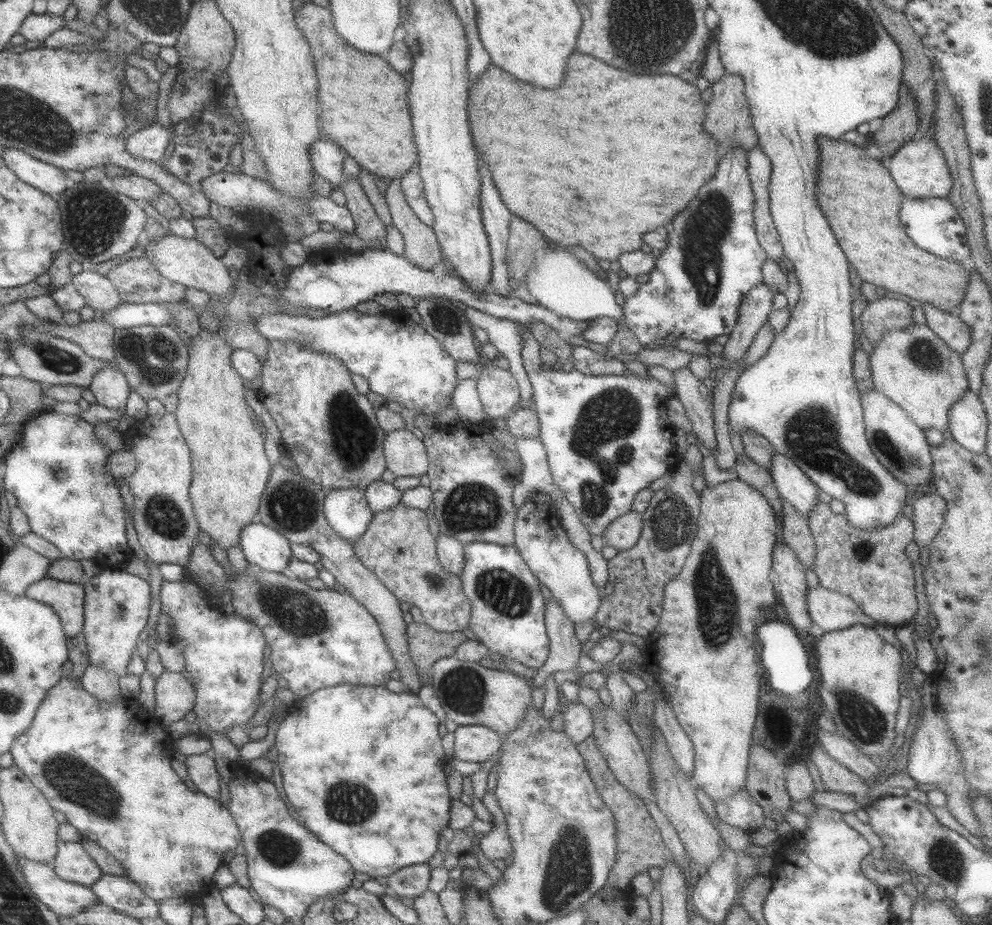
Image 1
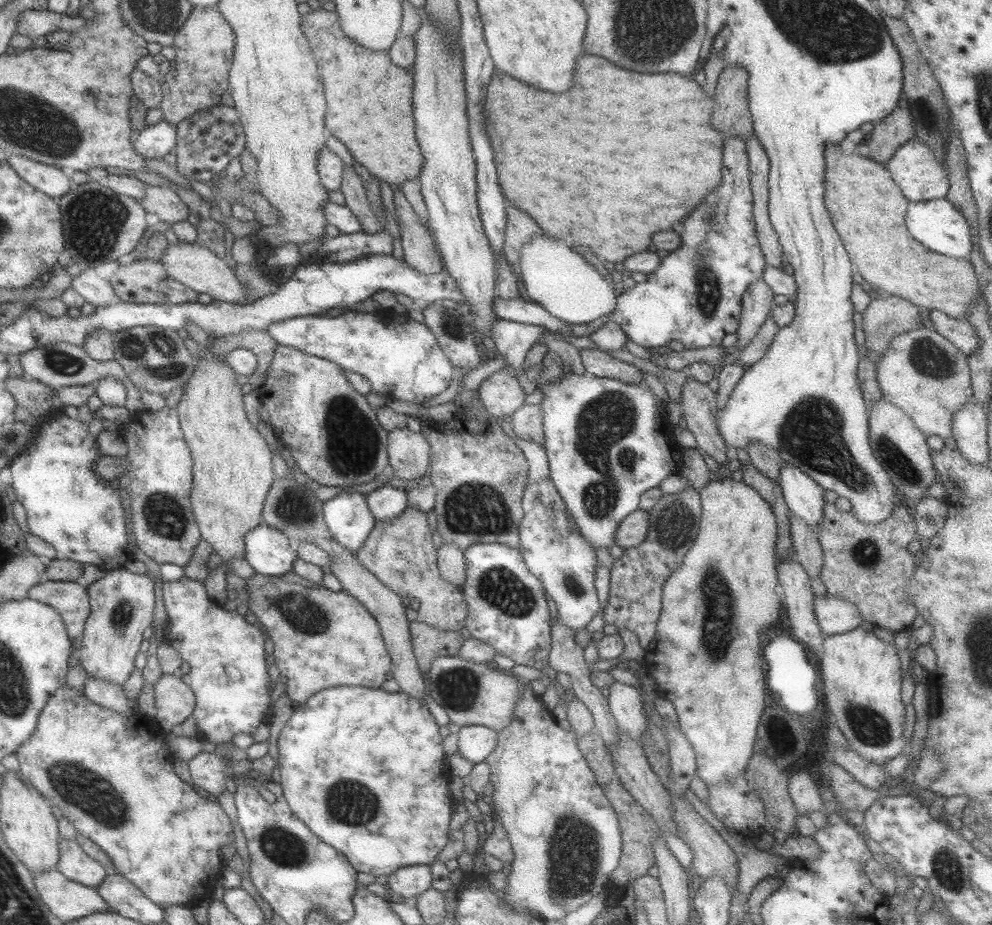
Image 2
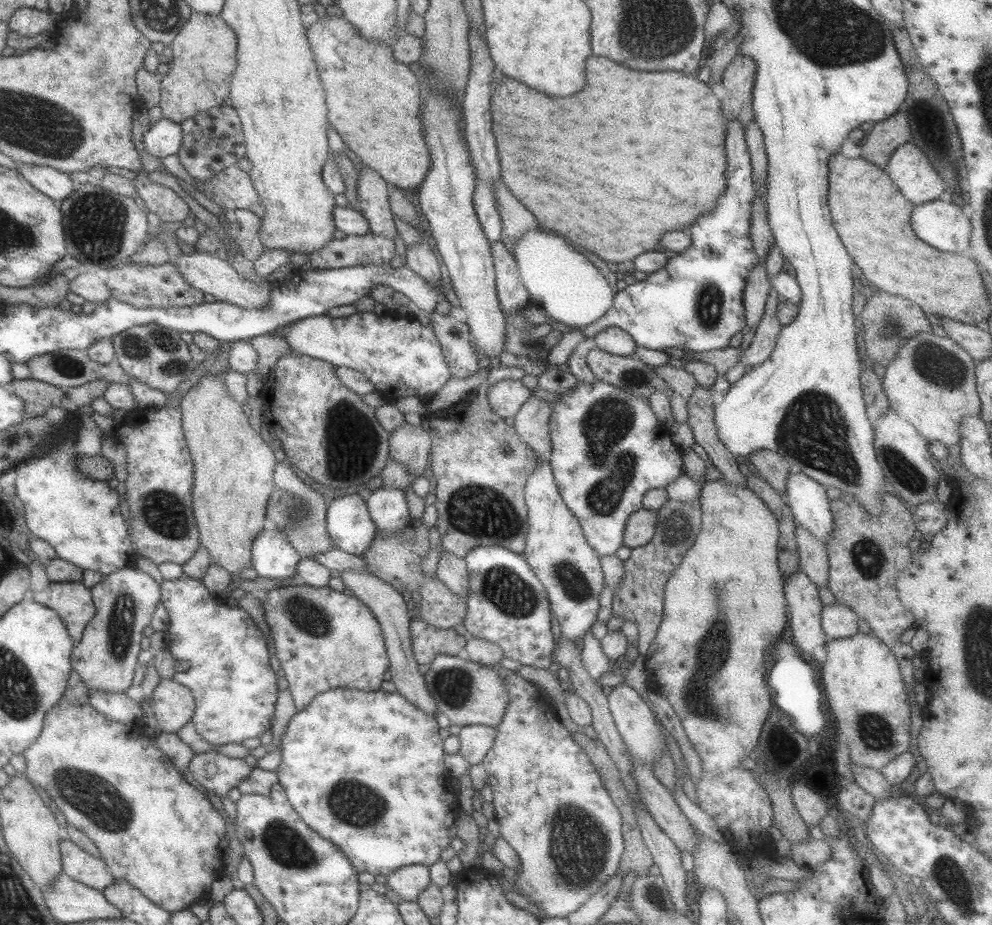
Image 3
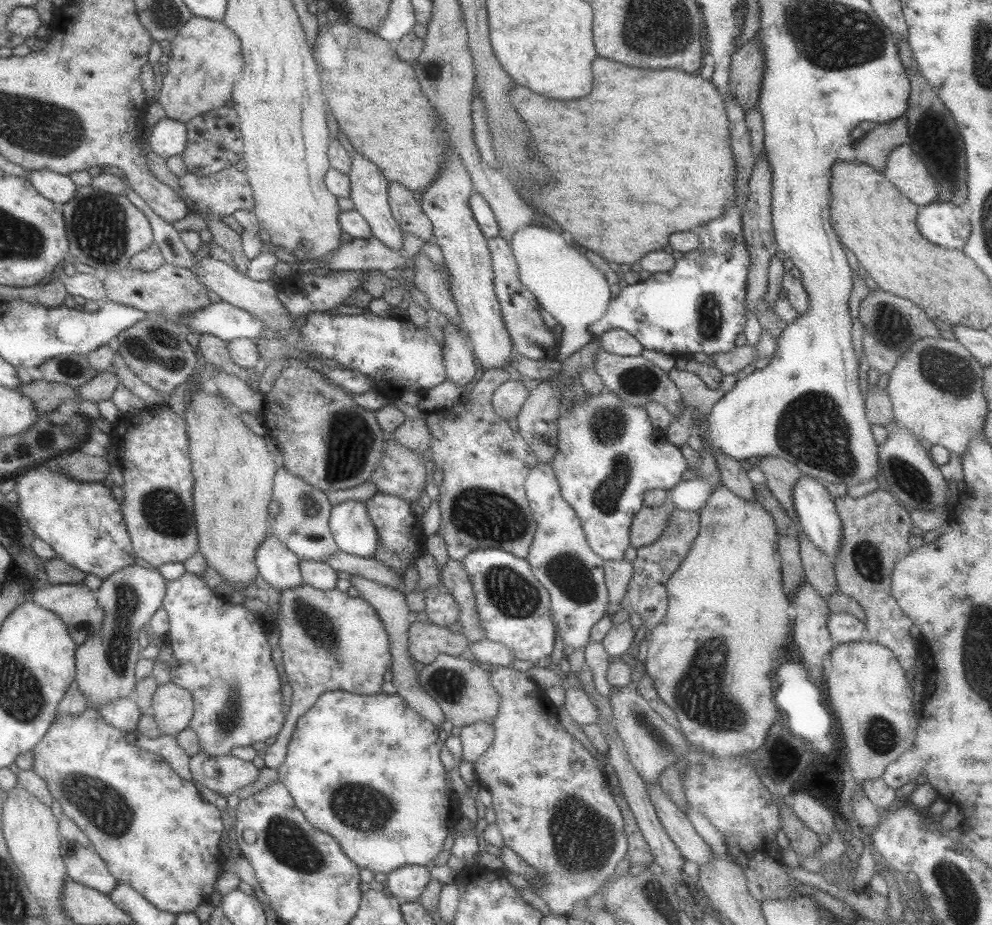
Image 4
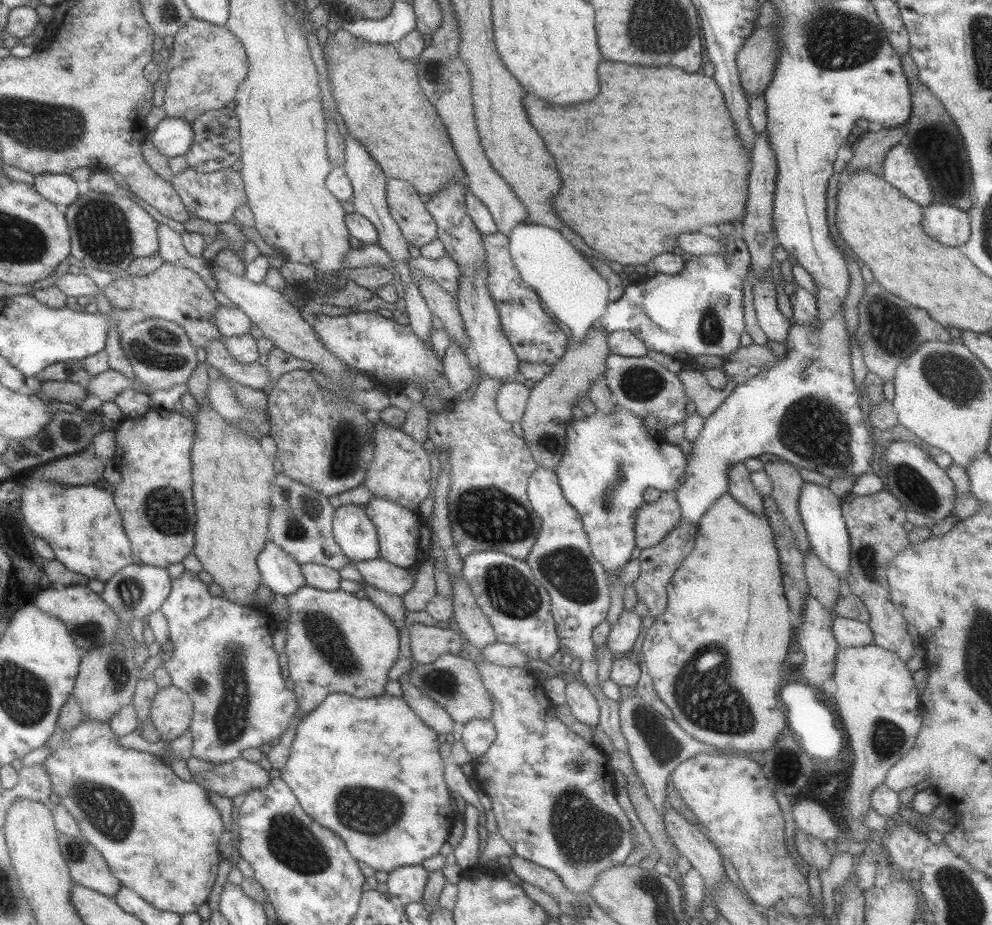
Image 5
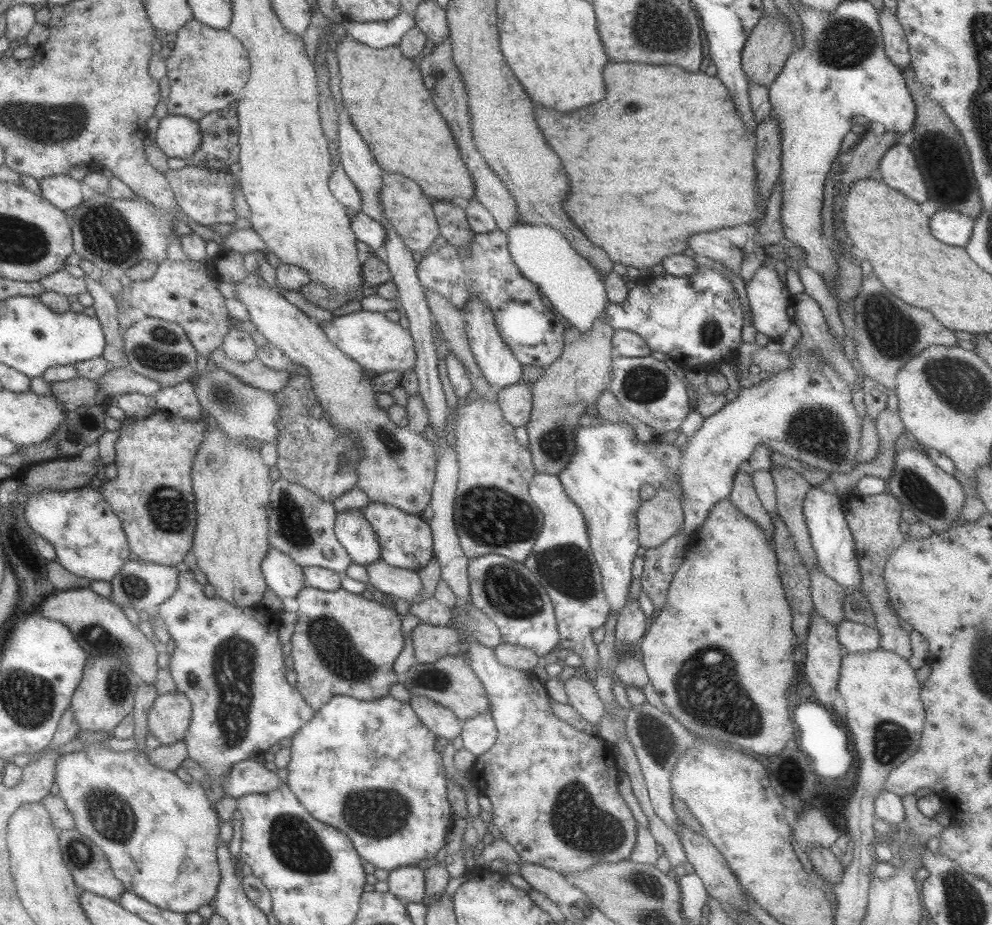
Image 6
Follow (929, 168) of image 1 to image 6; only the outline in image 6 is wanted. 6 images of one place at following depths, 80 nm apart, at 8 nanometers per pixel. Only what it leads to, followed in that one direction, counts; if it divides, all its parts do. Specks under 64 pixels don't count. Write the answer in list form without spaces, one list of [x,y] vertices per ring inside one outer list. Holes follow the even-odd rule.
[[[900,141],[891,146],[880,160],[882,181],[922,204],[928,200],[928,187],[918,167],[918,158],[906,144]]]

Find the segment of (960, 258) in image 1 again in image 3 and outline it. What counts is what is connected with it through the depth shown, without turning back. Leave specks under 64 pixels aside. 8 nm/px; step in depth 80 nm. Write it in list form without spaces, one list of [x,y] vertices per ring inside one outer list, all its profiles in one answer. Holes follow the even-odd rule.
[[[944,197],[915,205],[910,222],[920,240],[936,250],[961,255],[971,252],[971,220],[962,207]]]

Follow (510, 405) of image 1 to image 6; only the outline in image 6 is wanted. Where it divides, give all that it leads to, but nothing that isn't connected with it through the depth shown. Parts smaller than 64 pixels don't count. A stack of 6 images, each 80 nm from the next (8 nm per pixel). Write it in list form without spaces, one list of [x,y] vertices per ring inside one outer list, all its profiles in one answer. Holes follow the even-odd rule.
[[[516,383],[499,389],[497,403],[506,422],[517,426],[527,426],[532,412],[532,391],[527,384]]]

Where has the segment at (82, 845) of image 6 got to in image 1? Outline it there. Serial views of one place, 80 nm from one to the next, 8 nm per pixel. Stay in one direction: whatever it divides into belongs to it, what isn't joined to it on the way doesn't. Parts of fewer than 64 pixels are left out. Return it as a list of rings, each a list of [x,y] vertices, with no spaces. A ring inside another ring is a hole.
[[[57,842],[58,852],[48,865],[68,882],[92,886],[102,874],[98,863],[85,851],[80,842]]]

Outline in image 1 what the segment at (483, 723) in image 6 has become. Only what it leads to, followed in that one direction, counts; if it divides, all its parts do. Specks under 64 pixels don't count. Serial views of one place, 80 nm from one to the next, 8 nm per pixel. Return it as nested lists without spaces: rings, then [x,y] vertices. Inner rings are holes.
[[[458,725],[455,730],[454,757],[464,762],[486,762],[499,753],[502,735],[487,726]]]

